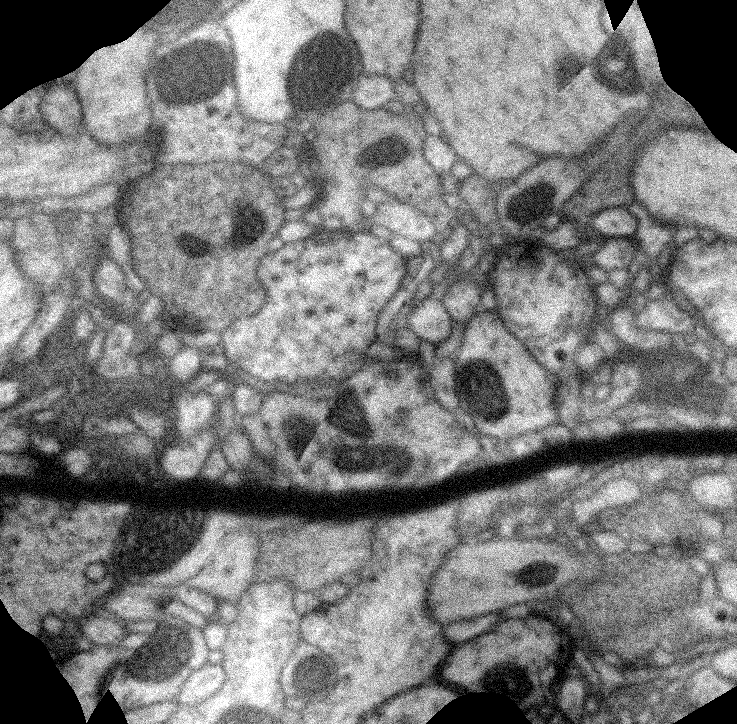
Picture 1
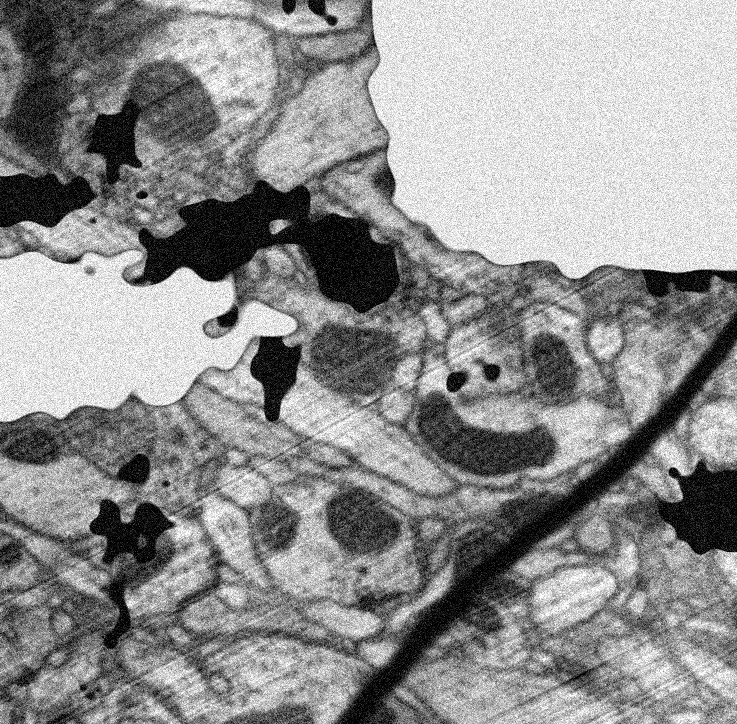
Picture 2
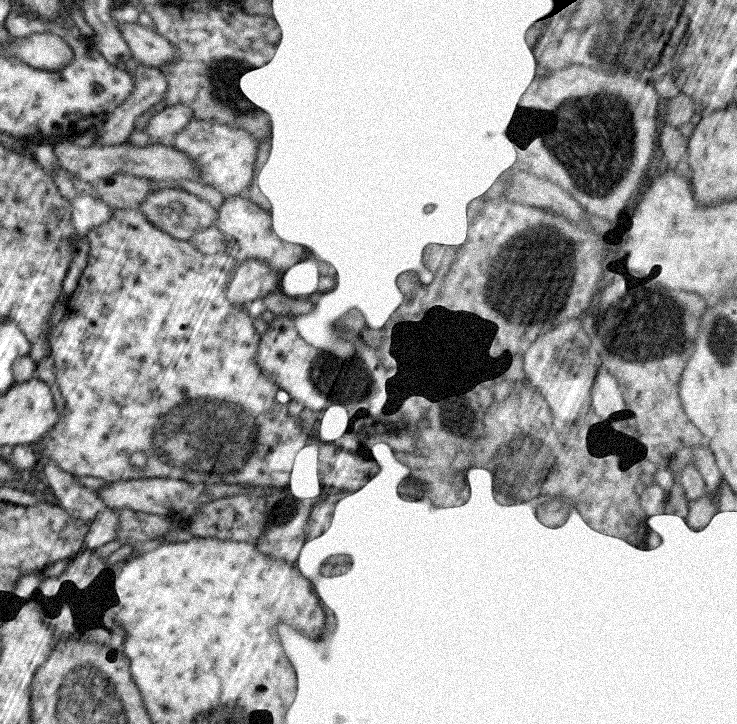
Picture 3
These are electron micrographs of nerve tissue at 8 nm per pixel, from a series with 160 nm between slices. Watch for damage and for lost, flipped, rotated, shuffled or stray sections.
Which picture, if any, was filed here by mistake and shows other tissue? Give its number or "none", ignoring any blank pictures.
3

